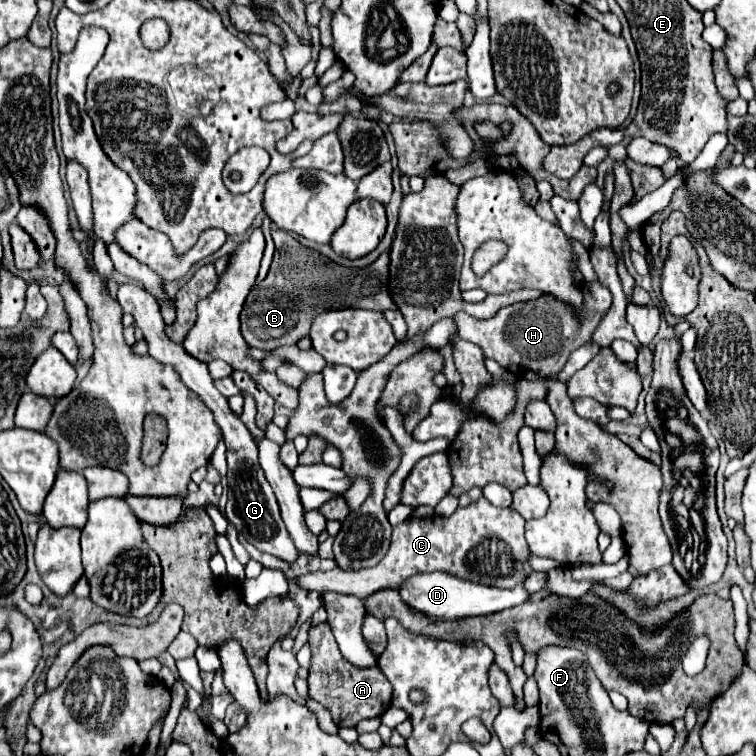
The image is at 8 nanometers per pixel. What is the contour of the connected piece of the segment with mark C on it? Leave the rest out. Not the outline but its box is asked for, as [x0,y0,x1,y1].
[296,498,532,598]

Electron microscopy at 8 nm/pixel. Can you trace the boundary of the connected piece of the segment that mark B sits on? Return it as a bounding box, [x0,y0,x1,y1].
[240,230,396,352]

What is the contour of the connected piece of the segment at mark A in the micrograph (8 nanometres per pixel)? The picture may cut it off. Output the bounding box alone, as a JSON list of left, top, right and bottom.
[308,622,392,728]

